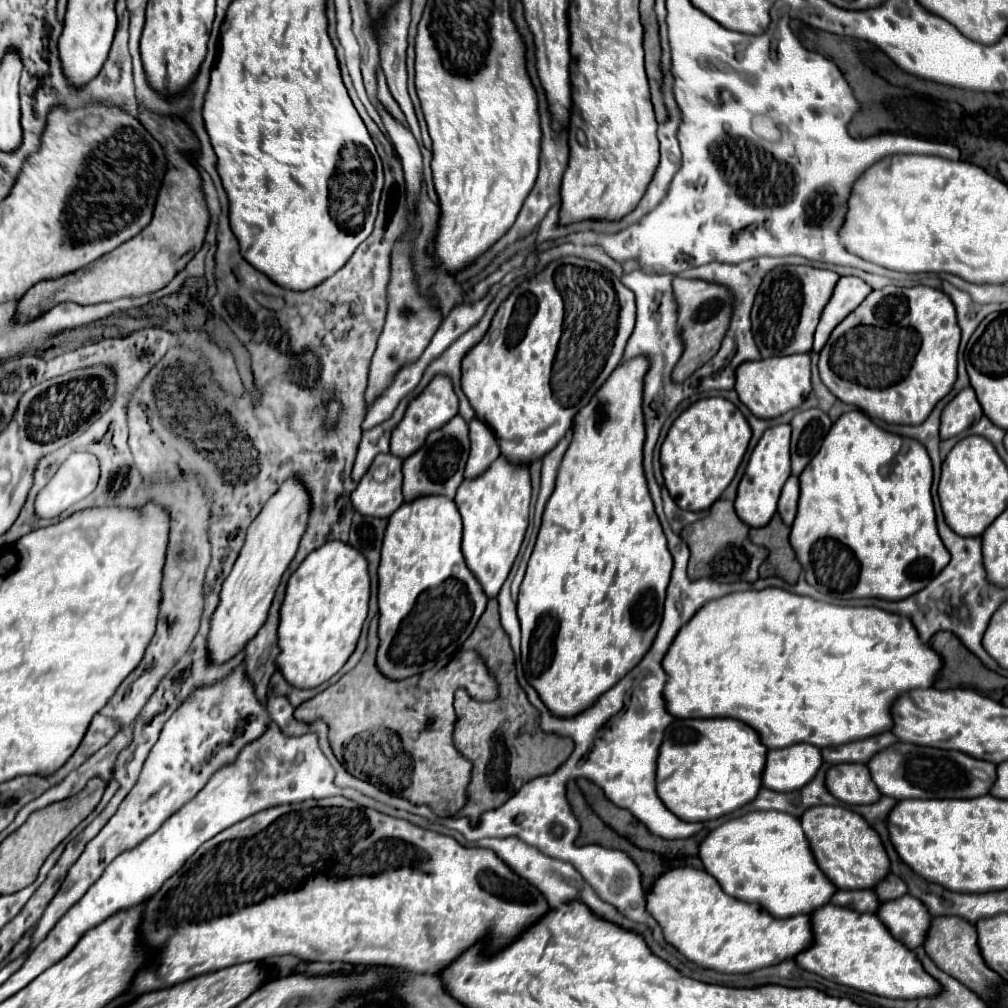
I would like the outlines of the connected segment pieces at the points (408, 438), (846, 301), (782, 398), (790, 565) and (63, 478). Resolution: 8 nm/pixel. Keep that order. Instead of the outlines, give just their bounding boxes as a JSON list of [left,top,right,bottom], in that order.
[[390,375,458,459],[814,277,872,353],[736,355,812,419],[750,515,802,583],[36,453,100,519]]

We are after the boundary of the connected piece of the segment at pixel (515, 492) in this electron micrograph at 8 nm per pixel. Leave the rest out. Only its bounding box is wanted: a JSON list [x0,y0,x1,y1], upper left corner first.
[456,455,530,597]

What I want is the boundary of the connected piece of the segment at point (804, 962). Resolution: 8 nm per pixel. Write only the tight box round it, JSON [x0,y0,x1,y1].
[794,903,940,999]

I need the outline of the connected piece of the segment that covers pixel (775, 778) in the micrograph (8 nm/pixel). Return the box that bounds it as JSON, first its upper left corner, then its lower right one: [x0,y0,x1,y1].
[762,743,820,793]

